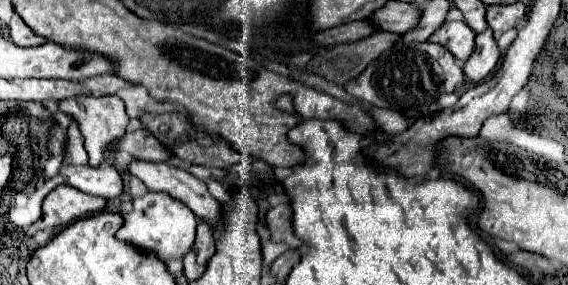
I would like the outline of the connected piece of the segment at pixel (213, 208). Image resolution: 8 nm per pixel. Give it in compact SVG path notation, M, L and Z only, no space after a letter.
M133 160L129 164L129 172L133 176L137 176L147 186L147 190L167 192L169 196L173 196L173 198L181 200L183 204L187 204L197 218L203 218L205 222L209 222L211 226L217 228L217 224L221 220L221 204L209 194L205 182L199 180L197 176L193 176L193 174L189 174L189 172L177 168L177 166L171 166L167 162L145 162L145 160Z

